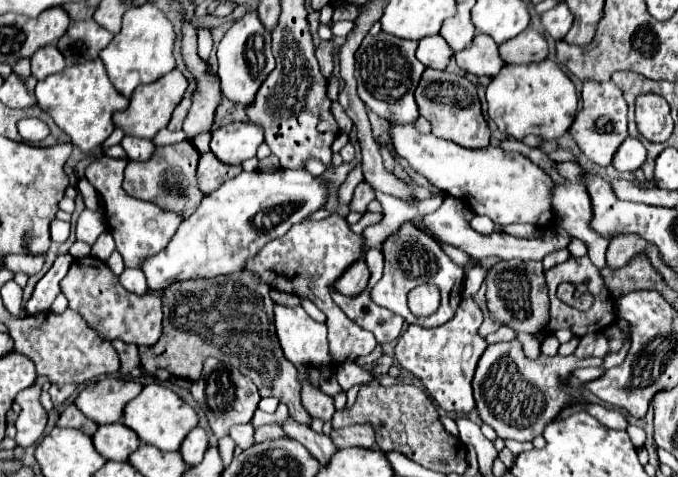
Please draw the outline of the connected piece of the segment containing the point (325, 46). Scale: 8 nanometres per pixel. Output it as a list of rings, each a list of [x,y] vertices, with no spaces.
[[[333,37],[331,41],[321,41],[315,51],[321,71],[327,79],[331,79],[331,75],[333,75],[333,51],[339,49],[343,45],[343,41],[345,41],[345,37]]]

